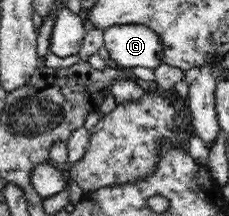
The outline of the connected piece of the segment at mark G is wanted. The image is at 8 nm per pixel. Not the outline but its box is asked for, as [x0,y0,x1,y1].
[103,25,163,69]

